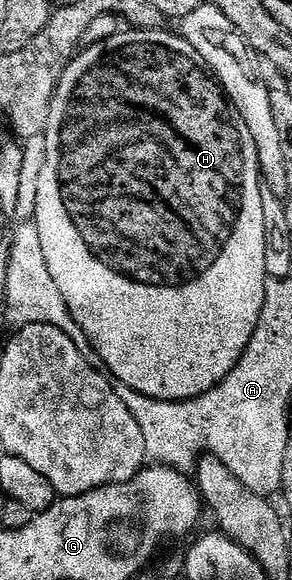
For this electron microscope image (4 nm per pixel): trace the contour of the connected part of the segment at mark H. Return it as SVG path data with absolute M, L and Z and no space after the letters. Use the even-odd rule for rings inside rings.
M127 28L92 47L80 49L71 59L51 98L45 160L37 180L33 225L41 236L41 252L45 252L49 276L53 276L53 284L57 284L73 320L99 353L99 361L106 373L115 382L133 388L133 392L141 396L162 402L184 402L209 392L221 384L229 372L233 372L249 340L253 340L257 320L261 320L269 277L265 268L265 219L257 144L253 144L253 136L249 136L249 128L245 128L241 112L237 112L234 104L227 99L227 94L205 60L201 60L197 48L186 42L182 33L170 34L169 31L167 28Z

